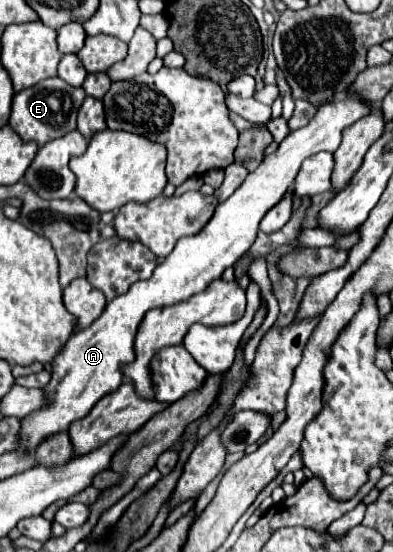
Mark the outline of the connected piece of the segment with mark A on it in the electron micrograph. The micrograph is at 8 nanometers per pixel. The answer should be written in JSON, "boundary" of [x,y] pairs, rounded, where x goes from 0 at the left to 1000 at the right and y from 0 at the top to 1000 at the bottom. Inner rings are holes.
{"boundary":[[[903,165],[883,168],[873,179],[863,176],[847,179],[847,187],[822,190],[802,205],[791,223],[756,237],[740,237],[710,259],[700,277],[669,284],[664,299],[628,317],[613,339],[578,364],[552,371],[542,393],[501,426],[455,433],[435,462],[394,484],[379,505],[338,513],[323,531],[272,549],[247,582],[237,582],[221,596],[186,603],[135,654],[130,690],[115,701],[115,719],[125,719],[125,734],[59,759],[53,799],[43,813],[89,817],[115,792],[145,781],[170,781],[186,763],[216,755],[232,745],[247,723],[303,701],[313,694],[308,661],[323,661],[344,650],[338,621],[364,571],[379,560],[471,545],[486,534],[517,527],[542,505],[557,505],[567,491],[588,484],[644,444],[659,418],[659,400],[730,353],[735,339],[746,339],[766,295],[812,274],[852,277],[868,259],[868,237],[939,205],[944,190]]]}

